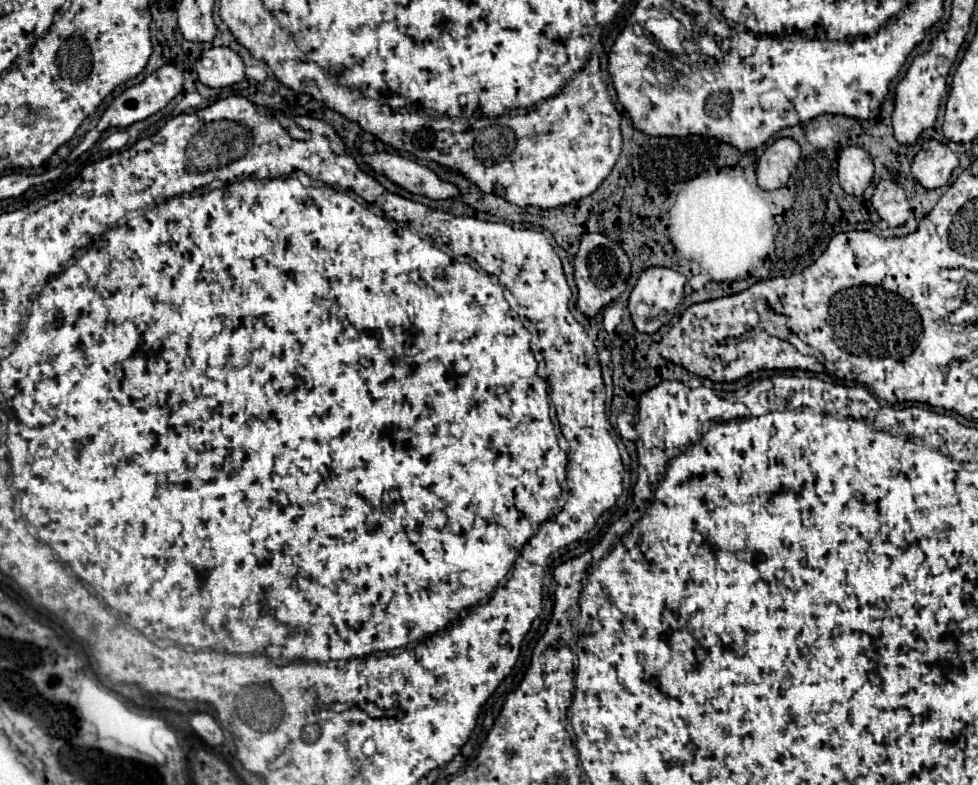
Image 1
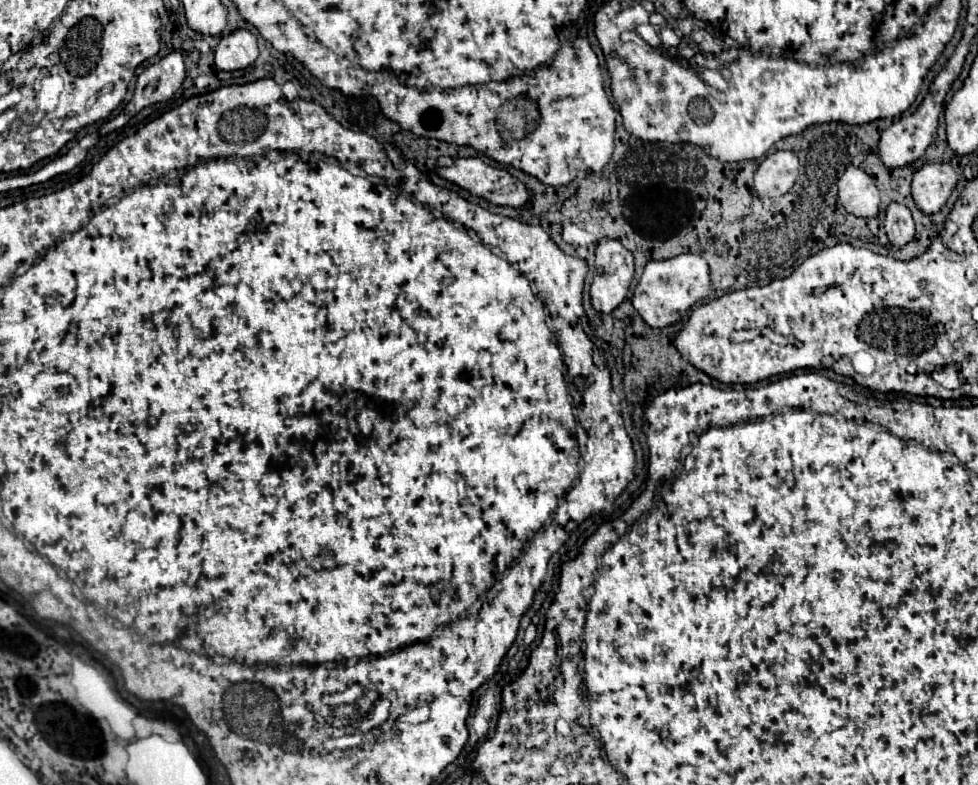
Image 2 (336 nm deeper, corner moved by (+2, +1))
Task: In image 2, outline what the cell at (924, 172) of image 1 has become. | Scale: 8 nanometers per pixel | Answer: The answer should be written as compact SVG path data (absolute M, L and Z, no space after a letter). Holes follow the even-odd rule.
M926 162L912 178L912 198L926 212L938 212L958 182L958 174L950 162Z

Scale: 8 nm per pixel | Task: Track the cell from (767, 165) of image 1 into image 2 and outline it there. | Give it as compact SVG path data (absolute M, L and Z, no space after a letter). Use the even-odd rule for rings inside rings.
M788 150L770 154L754 174L754 190L760 196L782 196L786 194L798 176L798 156Z

